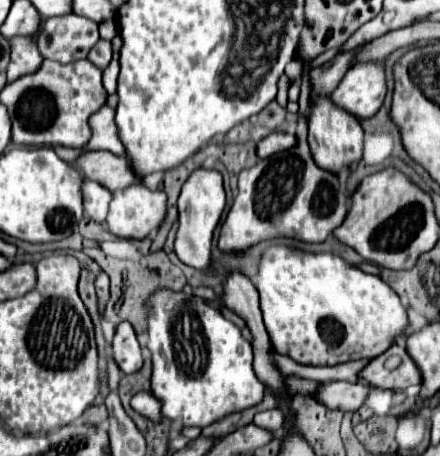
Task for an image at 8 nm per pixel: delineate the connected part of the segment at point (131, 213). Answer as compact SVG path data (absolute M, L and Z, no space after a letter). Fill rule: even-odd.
M134 183L112 193L106 223L116 237L144 239L160 227L164 213L166 193Z

